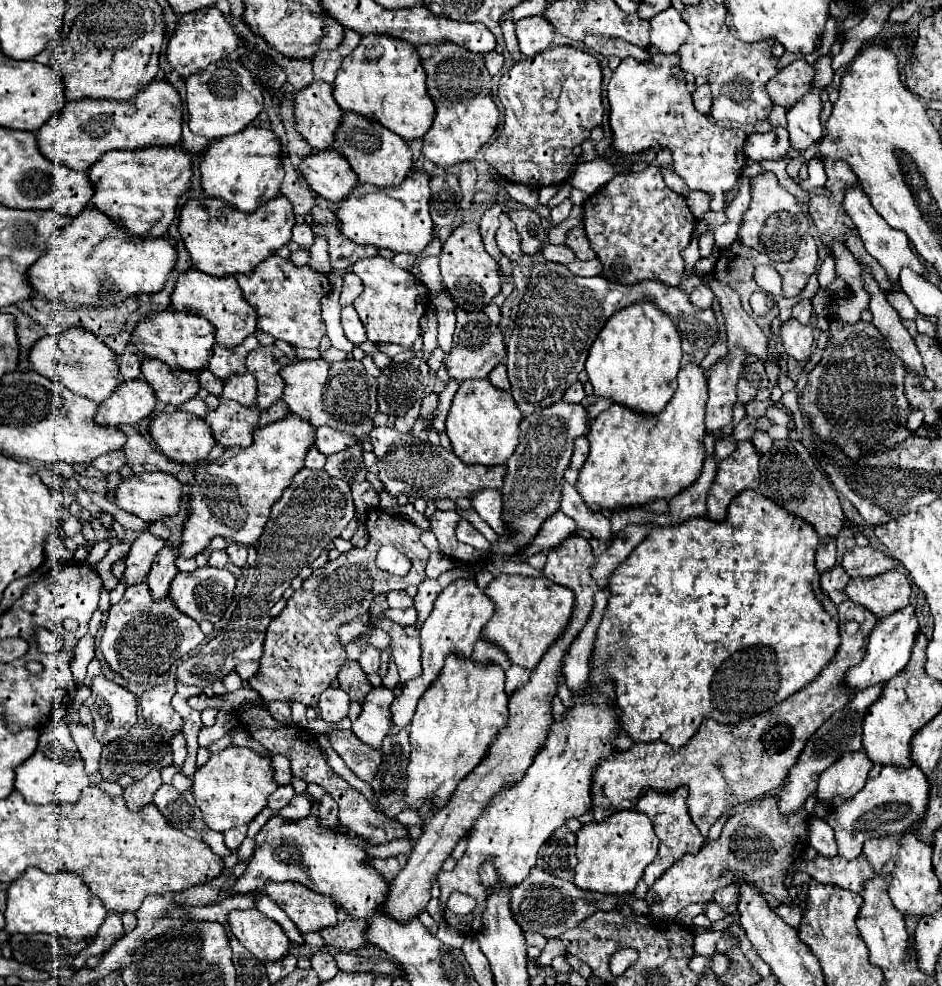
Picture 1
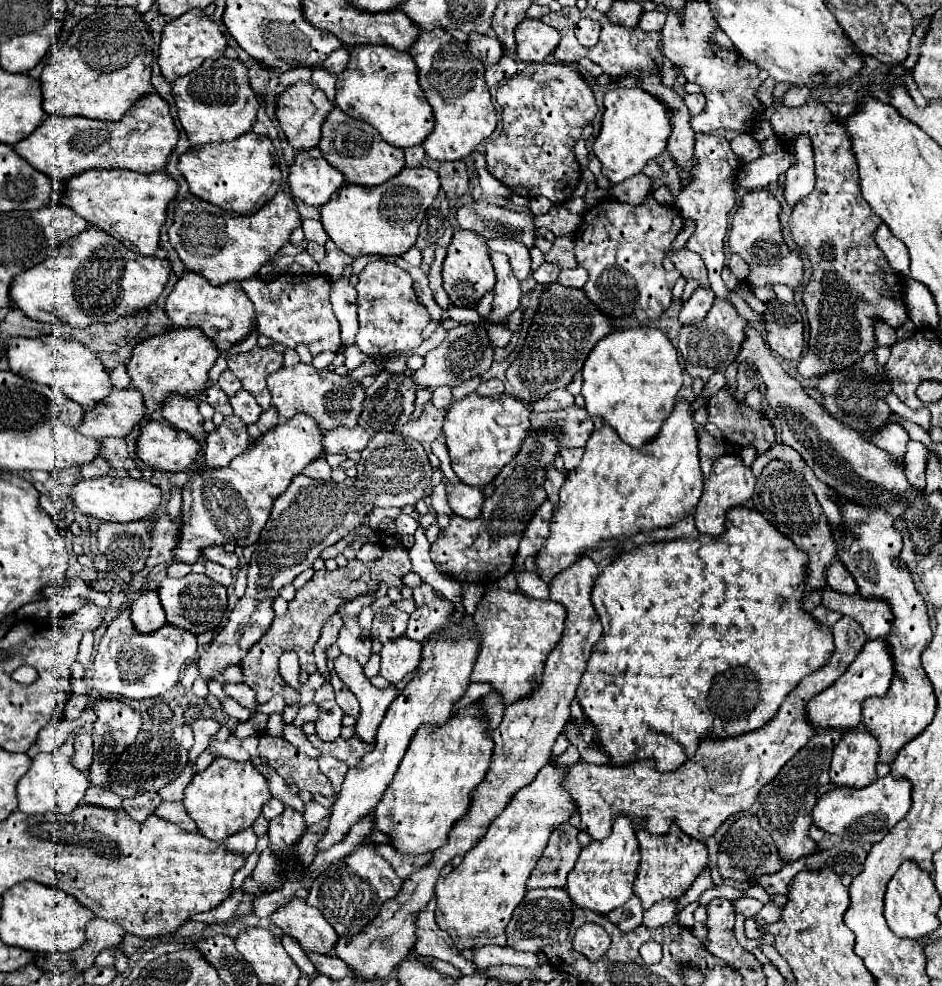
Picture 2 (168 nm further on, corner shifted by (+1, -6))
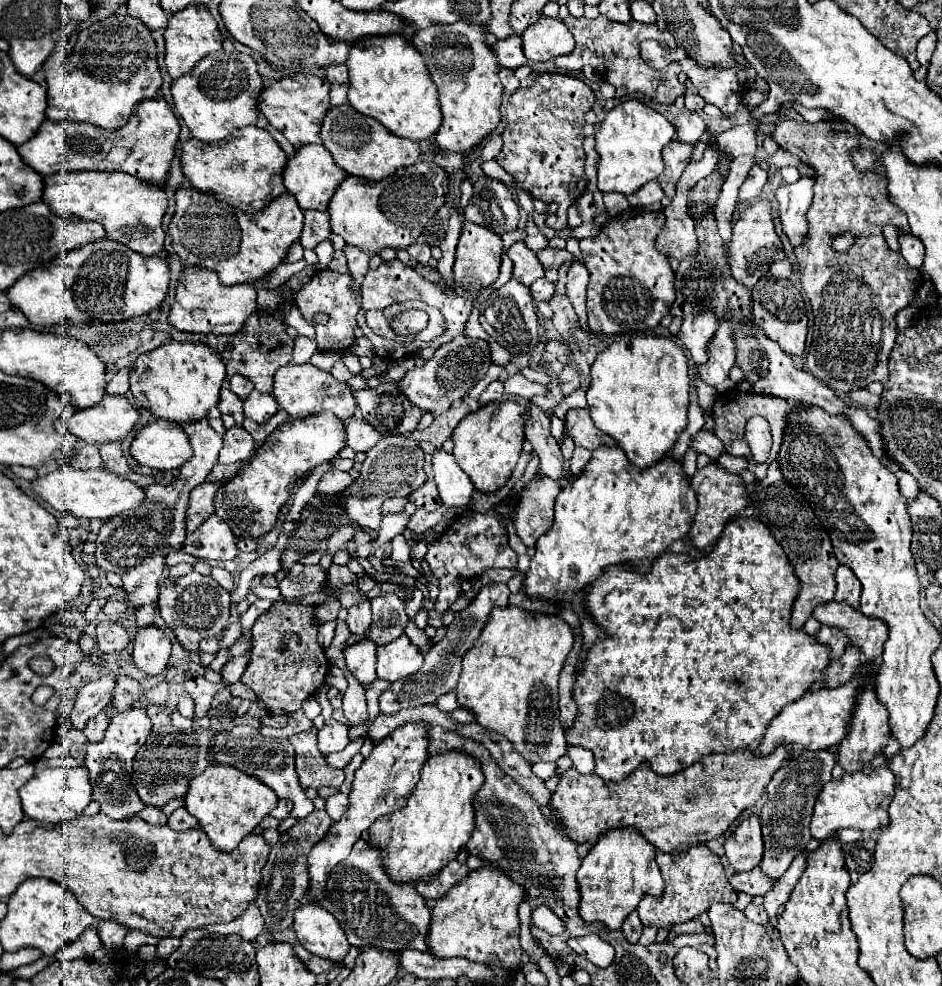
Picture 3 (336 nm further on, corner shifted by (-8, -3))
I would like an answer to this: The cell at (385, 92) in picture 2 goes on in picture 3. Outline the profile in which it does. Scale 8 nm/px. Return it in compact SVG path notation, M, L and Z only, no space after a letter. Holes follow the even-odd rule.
M399 34L371 36L353 44L347 58L347 68L349 68L349 104L355 110L379 120L389 132L393 132L399 138L411 138L413 142L421 142L437 134L441 126L437 86L433 84L421 54L411 42L407 44L405 36L399 36Z

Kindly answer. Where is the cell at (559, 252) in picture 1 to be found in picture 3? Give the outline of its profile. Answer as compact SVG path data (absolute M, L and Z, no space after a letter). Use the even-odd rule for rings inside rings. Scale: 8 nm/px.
M539 278L529 286L529 290L535 300L547 300L555 288L553 288L553 282L549 282L547 278Z

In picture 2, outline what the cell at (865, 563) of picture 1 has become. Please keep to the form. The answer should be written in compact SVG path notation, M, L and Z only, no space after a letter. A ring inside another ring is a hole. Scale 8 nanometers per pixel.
M832 561L828 571L826 571L826 579L830 589L838 591L838 593L846 593L846 595L854 595L856 593L856 583L850 573L844 571L844 565L840 565L840 561Z

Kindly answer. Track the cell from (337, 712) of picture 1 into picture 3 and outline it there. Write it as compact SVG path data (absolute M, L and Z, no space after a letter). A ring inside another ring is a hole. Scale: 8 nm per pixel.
M329 718L329 720L325 720L325 726L317 732L317 738L319 738L319 752L321 754L339 752L349 742L347 724L341 724L341 722Z

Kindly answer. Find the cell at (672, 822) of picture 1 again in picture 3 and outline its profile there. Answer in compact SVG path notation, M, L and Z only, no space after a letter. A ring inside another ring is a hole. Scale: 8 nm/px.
M695 844L687 850L675 850L671 854L657 850L657 864L665 880L665 890L661 896L645 894L643 900L639 902L637 912L645 926L647 924L657 924L659 928L675 926L697 918L701 912L709 910L713 902L733 904L737 900L737 892L729 884L719 856L711 852L705 844Z

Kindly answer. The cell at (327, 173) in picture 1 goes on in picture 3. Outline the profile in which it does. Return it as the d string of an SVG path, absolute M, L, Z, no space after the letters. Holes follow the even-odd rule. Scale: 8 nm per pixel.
M309 144L309 146L301 146L295 156L287 162L285 166L285 172L283 172L283 184L287 188L287 192L291 192L301 210L309 210L309 208L315 208L315 210L327 210L327 204L331 200L331 196L335 194L337 186L345 180L345 170L341 170L331 154L327 152L325 146L319 146L319 144Z

